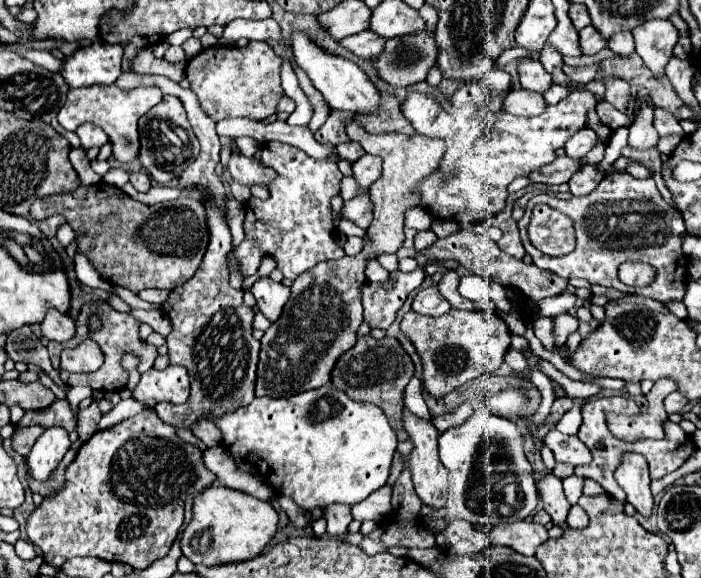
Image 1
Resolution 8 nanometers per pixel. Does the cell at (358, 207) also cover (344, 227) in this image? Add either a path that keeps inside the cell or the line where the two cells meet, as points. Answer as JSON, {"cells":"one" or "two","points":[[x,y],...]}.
{"cells":"two","points":[[341,218],[353,221],[357,226],[360,226],[362,229],[366,230]]}

